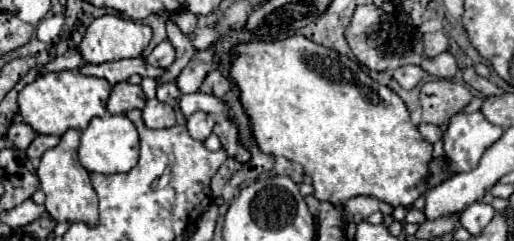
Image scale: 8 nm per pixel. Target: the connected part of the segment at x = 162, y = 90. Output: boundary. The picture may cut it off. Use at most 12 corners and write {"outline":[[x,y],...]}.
{"outline":[[174,82],[158,86],[156,98],[172,104],[180,98]]}

